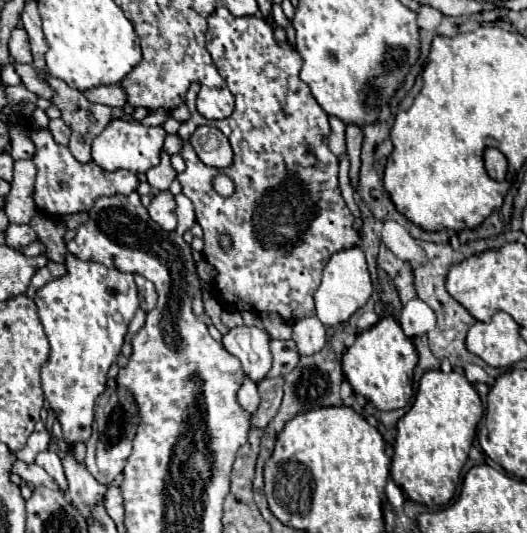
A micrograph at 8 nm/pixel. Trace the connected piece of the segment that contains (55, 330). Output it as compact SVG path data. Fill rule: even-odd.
M67 254L65 266L67 266L65 276L51 280L37 290L35 304L39 310L39 320L43 324L45 336L51 344L49 362L41 370L45 400L49 402L51 410L57 414L63 426L65 442L73 448L77 442L87 442L91 436L95 400L107 388L109 368L117 362L117 356L121 354L121 346L123 346L129 322L133 320L135 310L139 308L139 294L137 294L137 286L131 272L121 272L115 266L107 268L97 262L83 262L75 258L73 254Z

